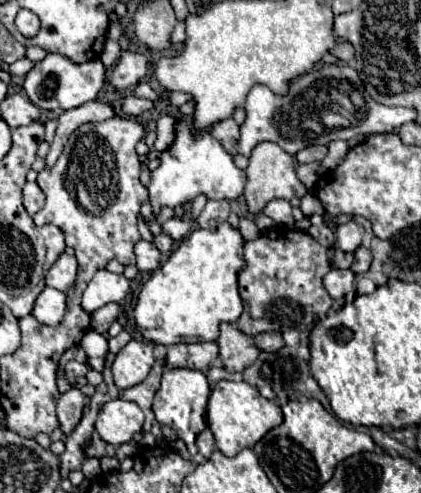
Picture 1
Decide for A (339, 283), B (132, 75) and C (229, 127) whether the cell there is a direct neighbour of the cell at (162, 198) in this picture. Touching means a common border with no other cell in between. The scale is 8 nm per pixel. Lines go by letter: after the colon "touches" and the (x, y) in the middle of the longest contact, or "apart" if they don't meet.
A: apart
B: apart
C: touches (220, 143)

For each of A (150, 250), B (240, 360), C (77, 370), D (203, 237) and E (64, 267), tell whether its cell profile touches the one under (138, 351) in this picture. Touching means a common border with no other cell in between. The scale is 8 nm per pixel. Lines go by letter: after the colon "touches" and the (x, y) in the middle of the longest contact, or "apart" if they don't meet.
A: apart
B: apart
C: apart
D: touches (147, 341)
E: apart

